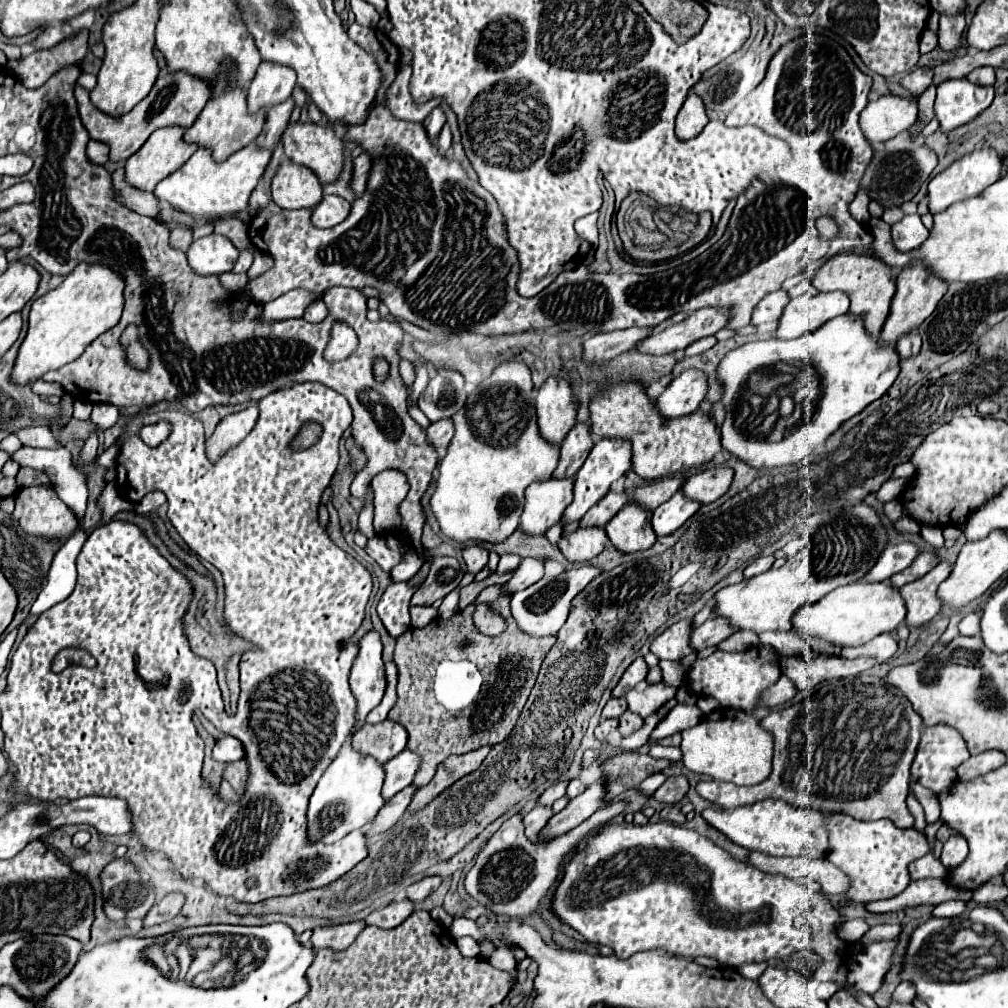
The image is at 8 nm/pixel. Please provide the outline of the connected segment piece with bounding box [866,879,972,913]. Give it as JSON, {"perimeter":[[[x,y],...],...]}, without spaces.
{"perimeter":[[[918,879],[912,881],[898,897],[886,901],[870,901],[866,903],[866,909],[872,913],[886,913],[886,911],[902,911],[918,905],[938,905],[950,899],[970,901],[972,893],[954,889],[944,879]]]}

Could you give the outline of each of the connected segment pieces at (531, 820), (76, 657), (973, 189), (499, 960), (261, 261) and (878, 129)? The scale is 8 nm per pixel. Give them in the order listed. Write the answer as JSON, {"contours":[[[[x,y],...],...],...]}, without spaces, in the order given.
{"contours":[[[[534,807],[522,821],[524,821],[524,827],[526,827],[526,837],[530,841],[540,841],[538,839],[538,833],[540,829],[546,825],[546,821],[552,817],[552,811],[550,807]]],[[[64,649],[64,651],[60,651],[54,658],[52,671],[60,673],[68,665],[72,665],[72,663],[92,669],[94,667],[94,657],[90,653],[86,653],[86,651],[82,651],[82,649]]],[[[992,149],[974,151],[974,153],[954,161],[954,165],[950,165],[942,173],[938,173],[928,185],[928,207],[930,207],[930,213],[936,215],[936,213],[942,213],[944,209],[948,209],[956,201],[978,197],[986,187],[990,187],[994,181],[1000,179],[1000,167],[1002,167],[1002,161]]],[[[498,947],[492,957],[488,959],[490,965],[494,965],[496,969],[502,969],[502,971],[508,971],[508,973],[514,973],[514,967],[516,967],[516,959],[512,955],[512,951],[504,949],[504,947]]],[[[258,253],[258,255],[254,257],[252,267],[248,269],[248,279],[252,281],[254,277],[260,277],[262,273],[266,273],[266,271],[270,271],[270,269],[272,269],[272,257],[266,255],[266,253]]],[[[882,95],[876,101],[870,101],[866,109],[860,113],[860,127],[870,143],[886,143],[898,133],[908,131],[916,123],[916,119],[918,119],[918,105],[914,99],[900,95]]]]}

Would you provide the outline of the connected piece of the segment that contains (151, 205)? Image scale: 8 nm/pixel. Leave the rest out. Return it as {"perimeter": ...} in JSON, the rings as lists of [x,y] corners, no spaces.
{"perimeter":[[[116,169],[112,173],[112,185],[114,185],[114,199],[118,203],[122,203],[142,215],[150,215],[150,217],[158,215],[158,201],[154,199],[154,195],[140,191],[140,189],[132,189],[130,185],[126,185],[122,169]]]}

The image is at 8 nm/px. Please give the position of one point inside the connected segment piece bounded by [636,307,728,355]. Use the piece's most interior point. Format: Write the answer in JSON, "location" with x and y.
{"location":[704,322]}

